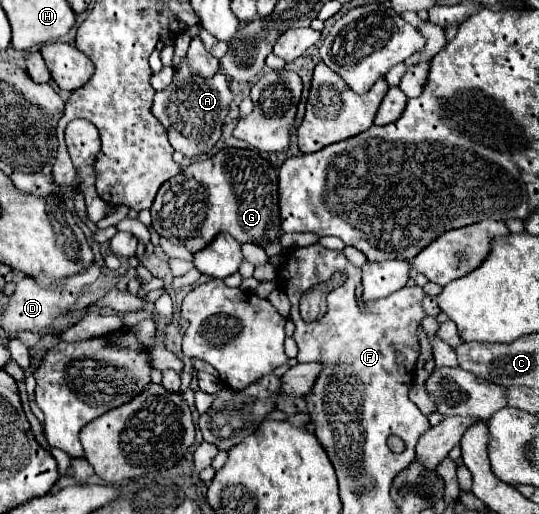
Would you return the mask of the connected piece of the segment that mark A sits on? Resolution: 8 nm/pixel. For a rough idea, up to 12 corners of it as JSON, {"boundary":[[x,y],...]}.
{"boundary":[[188,59],[156,91],[152,115],[194,159],[222,135],[234,95],[222,71]]}

